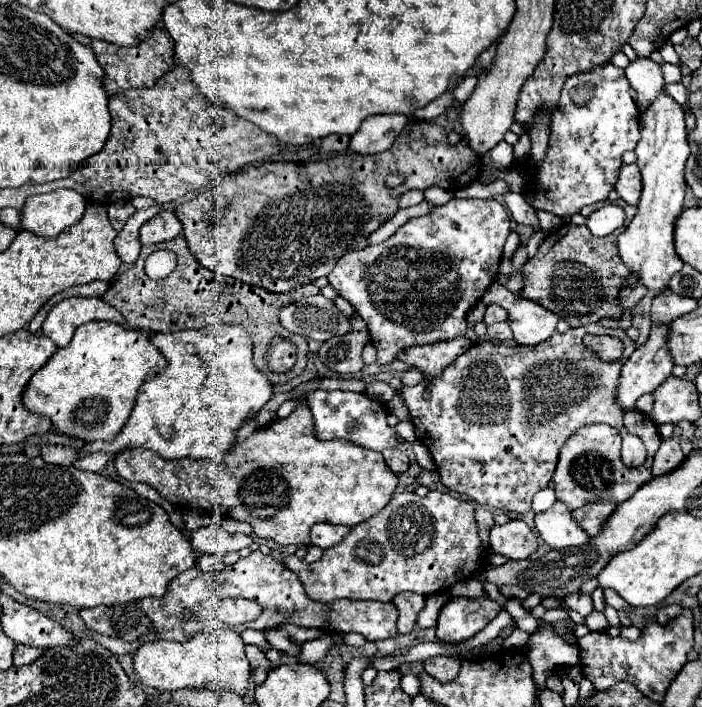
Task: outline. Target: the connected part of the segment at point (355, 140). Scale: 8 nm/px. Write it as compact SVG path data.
M380 114L370 116L358 128L358 132L350 140L350 148L358 154L376 154L388 150L396 136L402 132L406 124L406 116L400 114Z

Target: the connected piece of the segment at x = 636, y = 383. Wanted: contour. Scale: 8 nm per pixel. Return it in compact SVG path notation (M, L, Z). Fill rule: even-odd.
M654 326L650 330L648 342L634 350L634 354L624 362L622 372L620 372L620 382L616 388L616 404L622 410L632 410L636 408L636 402L642 394L654 392L666 378L672 376L672 356L668 356L668 348L664 348L664 332L668 332L668 326Z

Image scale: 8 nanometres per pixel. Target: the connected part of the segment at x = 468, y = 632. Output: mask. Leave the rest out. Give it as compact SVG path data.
M450 598L440 610L436 636L444 644L476 636L496 616L500 604L490 598Z

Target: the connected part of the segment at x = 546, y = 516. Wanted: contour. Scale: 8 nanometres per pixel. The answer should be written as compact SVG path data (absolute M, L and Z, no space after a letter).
M554 502L550 510L536 514L534 520L540 538L550 548L562 550L570 546L582 546L590 540L588 534L584 534L584 530L572 520L572 512L562 502Z

